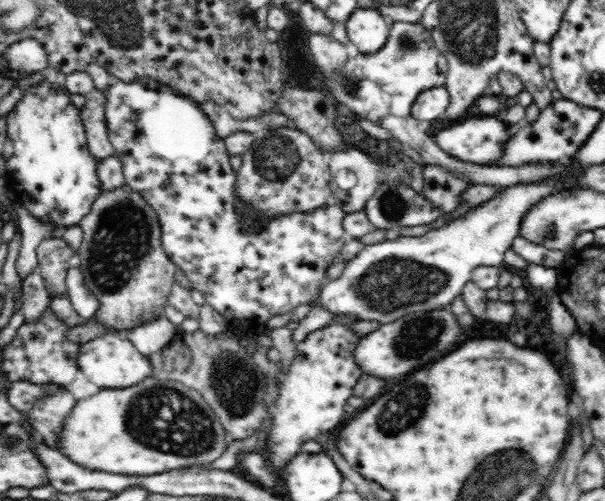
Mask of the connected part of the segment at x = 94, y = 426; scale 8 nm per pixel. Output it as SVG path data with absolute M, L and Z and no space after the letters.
M146 377L126 389L104 389L78 401L63 419L55 447L86 469L154 475L216 461L229 437L202 395L179 381Z

